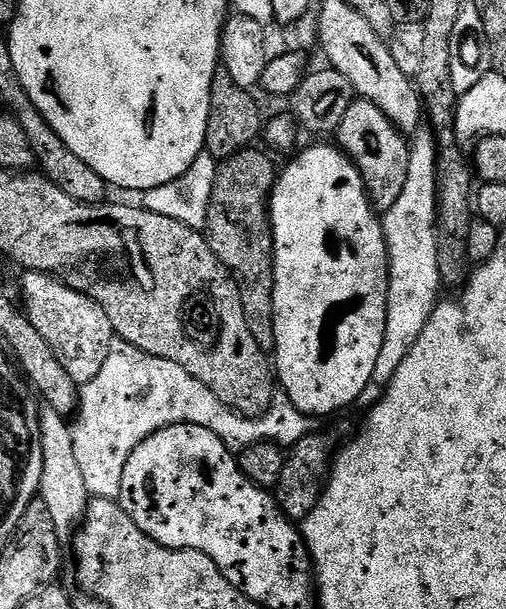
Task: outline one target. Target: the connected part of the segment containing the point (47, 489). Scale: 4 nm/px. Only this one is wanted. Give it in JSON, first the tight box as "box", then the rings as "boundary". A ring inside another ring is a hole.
{"box":[39,407,89,542],"boundary":[[[40,407],[39,429],[41,430],[41,454],[43,455],[39,496],[45,502],[45,506],[49,506],[60,541],[67,542],[74,537],[87,514],[89,497],[85,490],[85,478],[82,477],[77,457],[73,454],[73,436],[68,417],[57,414],[57,410],[52,408]]]}

